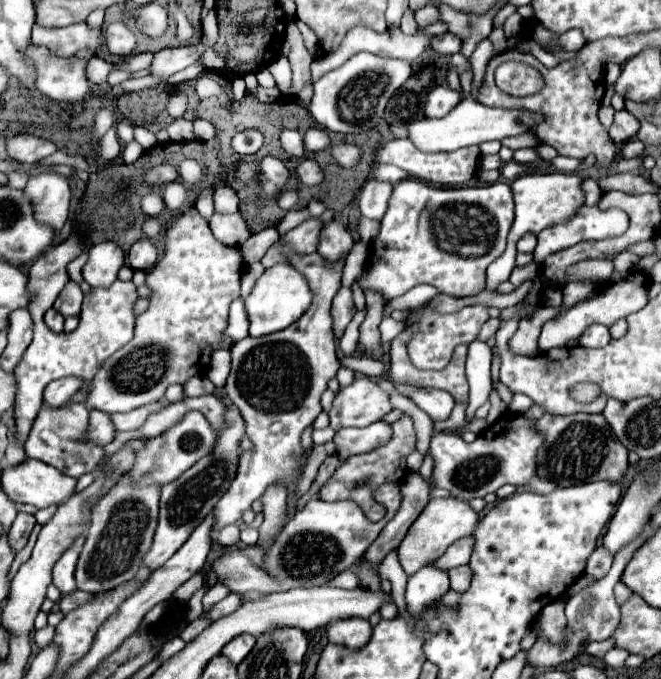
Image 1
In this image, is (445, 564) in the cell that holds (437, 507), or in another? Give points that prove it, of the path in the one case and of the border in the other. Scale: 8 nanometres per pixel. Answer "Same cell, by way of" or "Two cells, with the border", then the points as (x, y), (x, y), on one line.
Two cells, with the border (433, 564), (435, 559), (440, 558), (446, 552), (448, 546), (474, 532)

